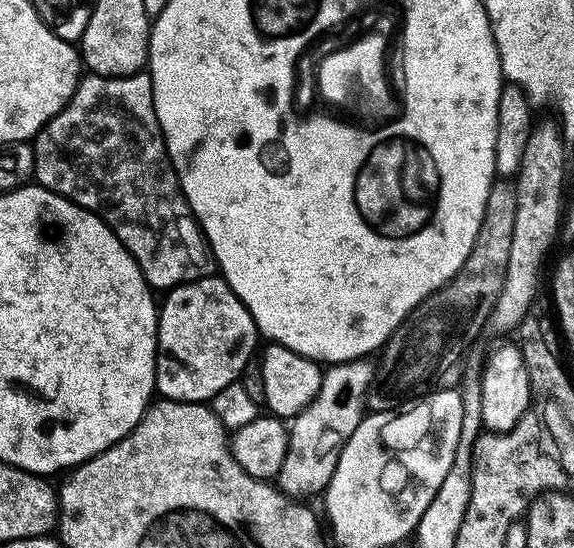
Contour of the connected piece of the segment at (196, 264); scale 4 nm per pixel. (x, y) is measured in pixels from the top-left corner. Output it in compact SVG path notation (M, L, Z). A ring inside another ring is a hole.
M91 73L85 74L76 87L74 97L70 97L67 105L36 134L36 138L31 140L31 145L32 152L34 153L35 182L39 186L50 189L54 193L58 193L62 197L66 197L70 201L82 205L88 211L93 211L99 219L106 221L106 225L110 225L110 229L118 237L118 241L122 241L122 245L126 245L126 249L132 254L134 261L138 261L138 265L142 269L144 279L149 287L153 289L159 289L159 287L171 289L195 279L205 279L207 275L213 274L214 260L212 251L208 247L208 240L205 239L204 233L200 229L200 224L193 217L190 205L182 193L180 182L176 176L176 170L168 156L164 134L158 125L158 113L154 113L152 79L148 74L137 73L134 75L123 75L122 77L106 77L105 75L94 75Z

